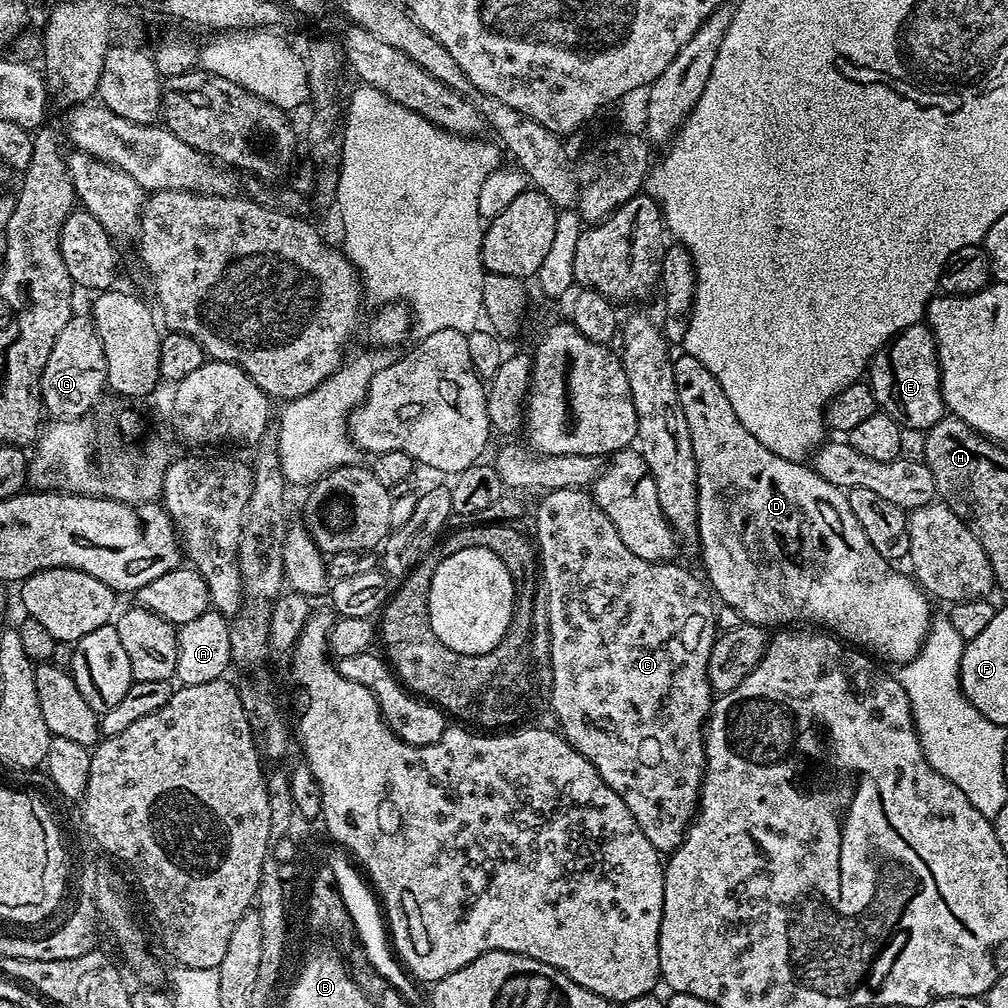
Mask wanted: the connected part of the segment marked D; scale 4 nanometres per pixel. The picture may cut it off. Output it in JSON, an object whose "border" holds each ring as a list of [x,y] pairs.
{"border":[[[687,354],[677,355],[673,368],[678,397],[684,414],[686,414],[694,458],[697,460],[698,545],[700,544],[700,550],[704,554],[705,573],[703,572],[703,575],[706,577],[711,591],[715,595],[717,592],[724,599],[723,603],[727,607],[735,608],[749,624],[760,625],[767,630],[776,630],[781,626],[815,626],[817,629],[827,630],[841,641],[851,642],[857,649],[863,650],[881,661],[883,661],[882,659],[889,660],[890,663],[896,664],[895,666],[909,664],[920,652],[924,639],[930,631],[930,623],[934,613],[928,609],[929,597],[911,575],[903,576],[896,569],[899,567],[884,560],[882,554],[878,554],[878,550],[874,550],[874,546],[870,546],[866,534],[862,534],[862,526],[858,526],[858,518],[854,518],[854,510],[850,510],[850,502],[845,489],[836,488],[830,482],[826,482],[826,478],[822,478],[809,465],[807,468],[807,463],[787,460],[770,450],[766,450],[766,446],[762,446],[762,442],[758,442],[758,438],[754,438],[754,434],[750,434],[750,430],[746,430],[746,426],[742,426],[742,422],[738,422],[738,414],[734,414],[734,406],[730,406],[730,398],[726,398],[726,390],[722,390],[722,386],[718,386],[718,378],[714,378],[714,374],[710,374],[710,370],[706,370],[706,366],[702,362],[698,362],[698,358]]]}

